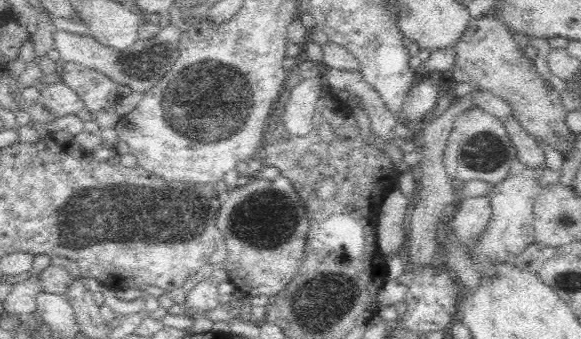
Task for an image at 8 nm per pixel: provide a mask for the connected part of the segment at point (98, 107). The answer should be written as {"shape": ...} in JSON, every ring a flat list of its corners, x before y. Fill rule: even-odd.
{"shape":[[60,61,58,75,61,83,70,86,92,116,112,111,122,99,120,85,94,67,75,61]]}

